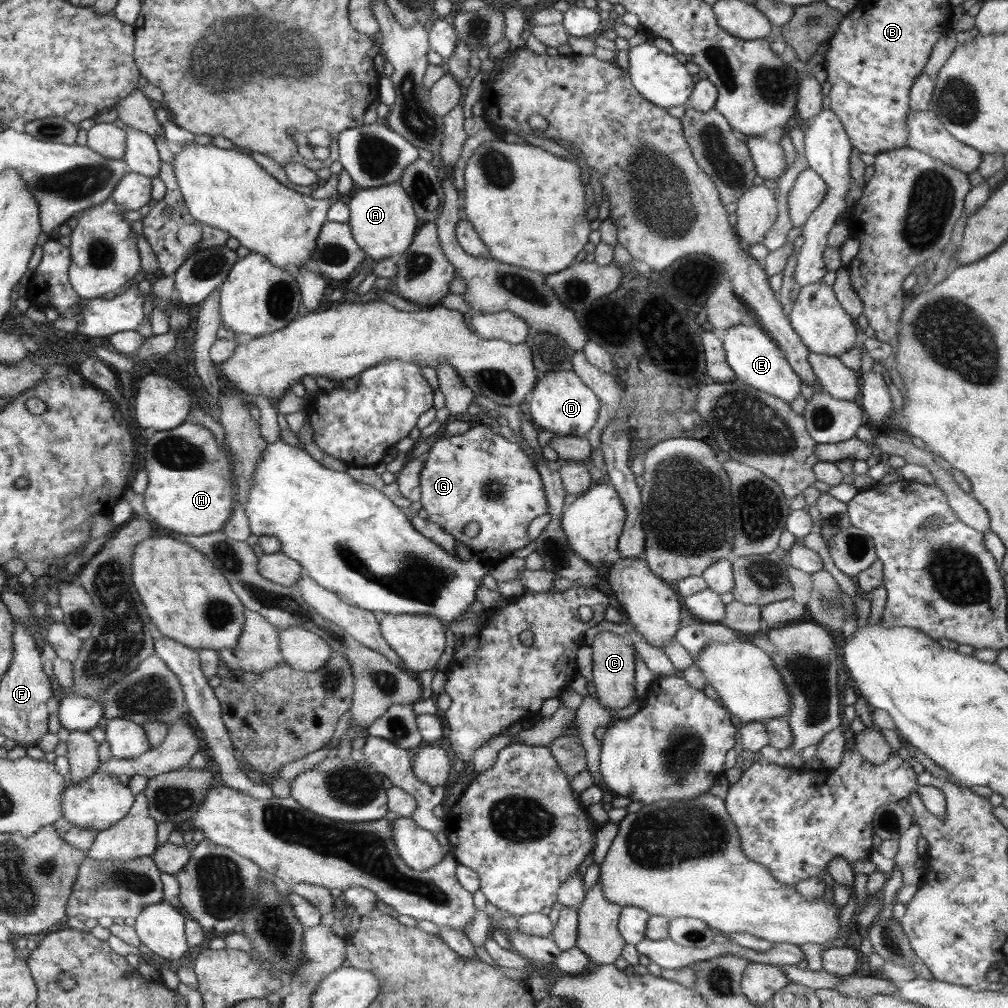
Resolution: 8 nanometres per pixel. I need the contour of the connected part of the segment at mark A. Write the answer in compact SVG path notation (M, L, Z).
M392 183L361 189L347 199L347 205L349 219L346 223L355 241L368 256L380 261L395 258L408 250L418 230L418 217L413 209L413 200L401 185Z

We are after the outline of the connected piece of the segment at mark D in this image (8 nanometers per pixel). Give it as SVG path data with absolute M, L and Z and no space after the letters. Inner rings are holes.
M558 370L543 374L532 389L530 417L539 430L548 430L558 437L584 437L596 424L602 406L594 392L570 370Z

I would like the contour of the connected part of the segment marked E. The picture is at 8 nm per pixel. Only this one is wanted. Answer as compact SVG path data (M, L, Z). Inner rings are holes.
M743 322L719 333L726 362L738 379L762 392L771 394L788 405L798 398L801 386L800 378L786 362L783 352L776 346L776 342L767 336L761 326L755 322Z

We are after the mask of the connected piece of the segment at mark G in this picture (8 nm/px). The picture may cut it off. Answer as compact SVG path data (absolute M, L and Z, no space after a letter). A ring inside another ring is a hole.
M478 423L461 435L439 439L425 455L423 463L419 479L421 504L430 522L441 526L455 540L468 546L490 567L509 555L523 554L531 548L527 528L534 518L547 513L547 500L540 473L518 442L495 433L488 425ZM468 522L477 522L480 526L473 538L464 533Z

